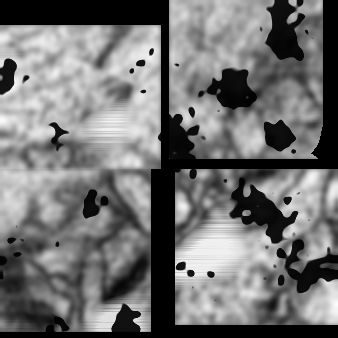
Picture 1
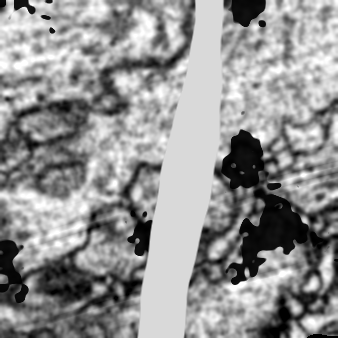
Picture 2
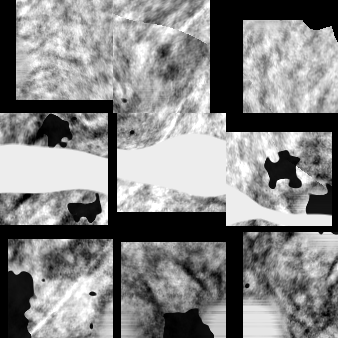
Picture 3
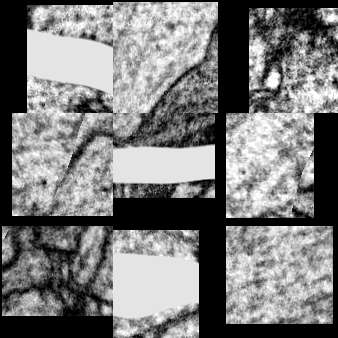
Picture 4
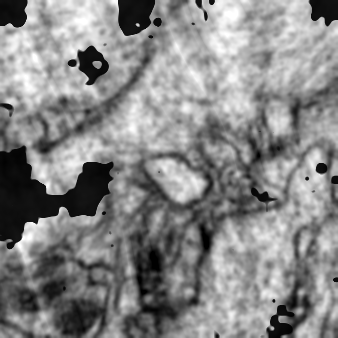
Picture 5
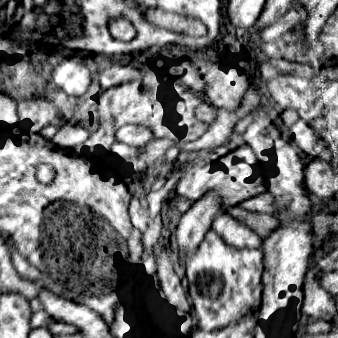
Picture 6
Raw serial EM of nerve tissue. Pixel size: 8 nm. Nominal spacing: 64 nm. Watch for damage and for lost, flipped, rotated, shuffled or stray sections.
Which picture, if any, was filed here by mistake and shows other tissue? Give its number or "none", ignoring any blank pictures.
6

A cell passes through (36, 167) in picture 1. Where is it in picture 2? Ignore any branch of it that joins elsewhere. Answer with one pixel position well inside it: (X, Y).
(40, 126)

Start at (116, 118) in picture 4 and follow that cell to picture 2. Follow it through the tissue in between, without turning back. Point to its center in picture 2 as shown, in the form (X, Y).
(310, 138)

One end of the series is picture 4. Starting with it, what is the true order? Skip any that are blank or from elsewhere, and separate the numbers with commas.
4, 2, 3, 5, 1

